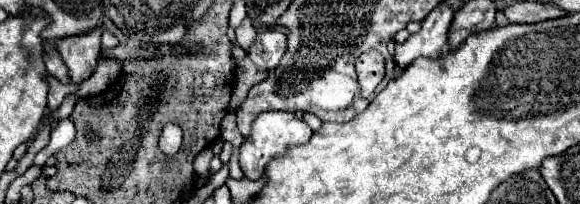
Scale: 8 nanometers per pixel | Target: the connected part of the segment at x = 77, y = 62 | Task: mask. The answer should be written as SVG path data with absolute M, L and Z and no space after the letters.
M93 28L77 36L67 36L55 40L55 46L69 68L71 82L83 82L87 80L99 62L99 50L101 50L101 34L103 28Z

